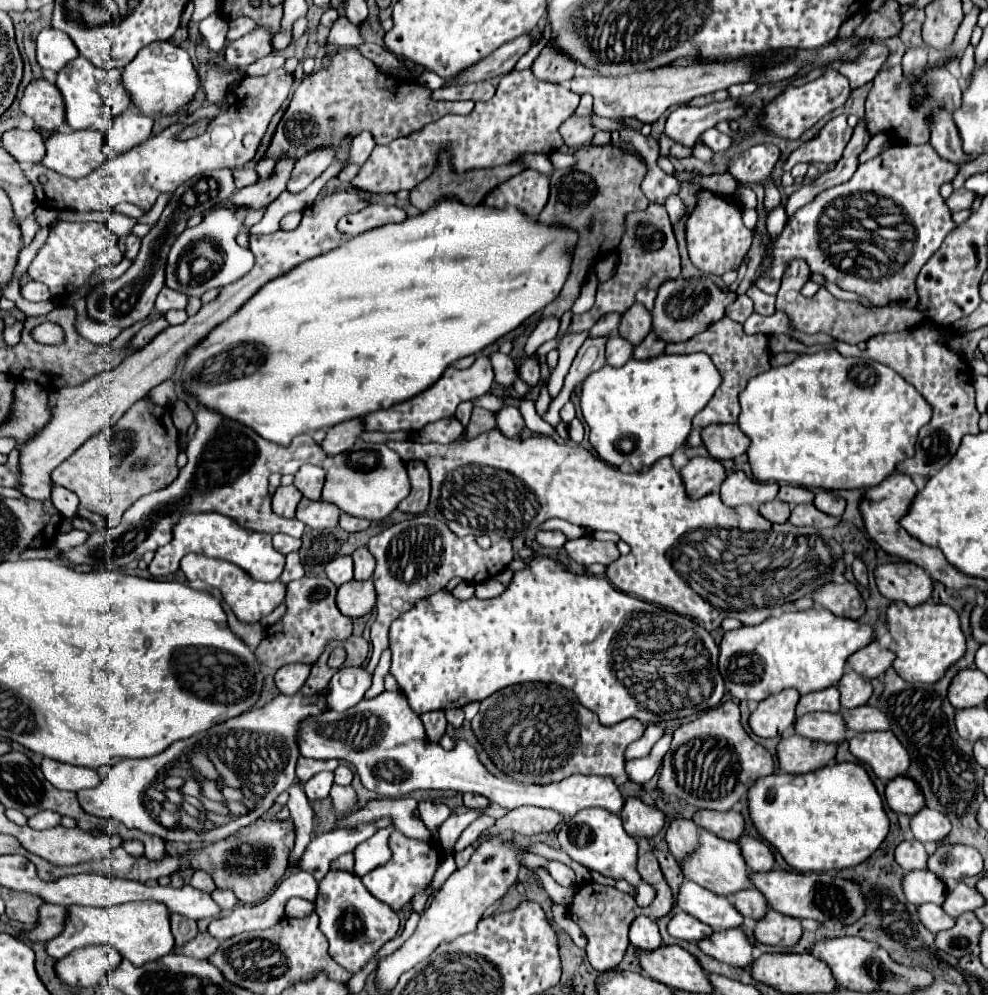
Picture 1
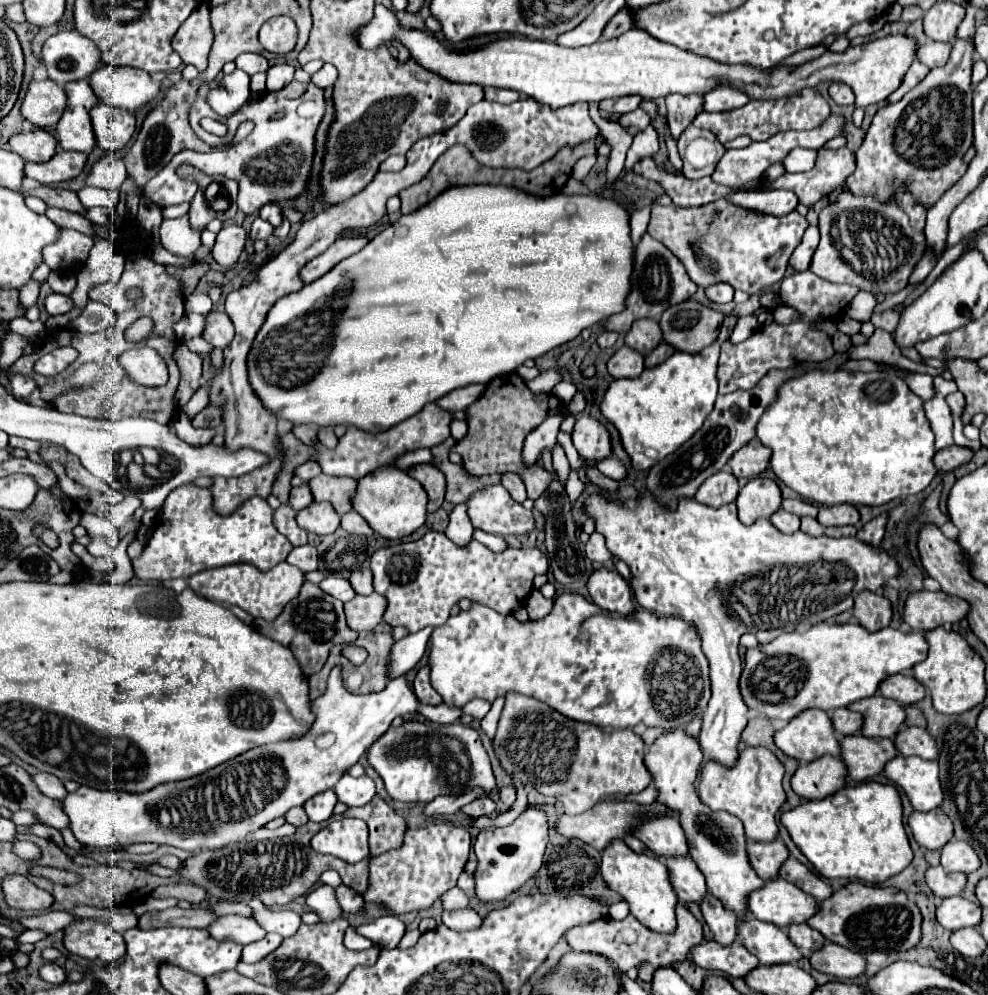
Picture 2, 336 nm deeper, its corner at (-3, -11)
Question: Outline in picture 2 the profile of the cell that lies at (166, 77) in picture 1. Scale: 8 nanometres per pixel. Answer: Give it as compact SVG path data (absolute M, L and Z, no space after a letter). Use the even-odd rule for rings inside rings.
M108 66L90 74L90 86L94 94L108 106L136 112L152 102L160 92L160 82L140 68Z

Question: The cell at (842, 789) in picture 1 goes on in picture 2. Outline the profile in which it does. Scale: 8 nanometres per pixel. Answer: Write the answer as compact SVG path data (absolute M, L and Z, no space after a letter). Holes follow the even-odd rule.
M870 780L842 788L831 797L831 802L830 798L806 800L784 812L780 822L814 870L830 880L854 878L868 884L882 884L912 862L912 850L902 824L900 794L890 784Z

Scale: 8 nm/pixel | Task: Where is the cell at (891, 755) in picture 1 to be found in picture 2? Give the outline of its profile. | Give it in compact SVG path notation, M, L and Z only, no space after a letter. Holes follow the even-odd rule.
M898 754L884 766L884 776L904 790L914 810L926 812L942 804L942 788L936 762L928 762L918 756L906 758Z

